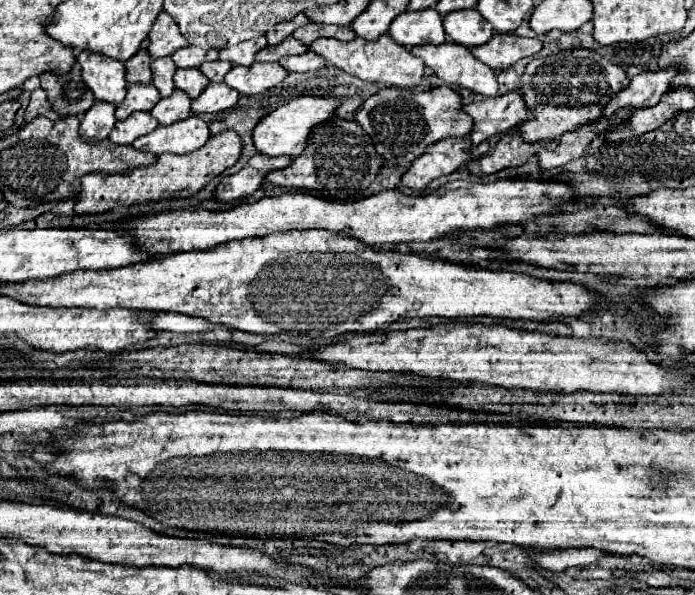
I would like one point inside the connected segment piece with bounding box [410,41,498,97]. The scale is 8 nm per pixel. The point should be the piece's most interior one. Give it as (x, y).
(454, 64)

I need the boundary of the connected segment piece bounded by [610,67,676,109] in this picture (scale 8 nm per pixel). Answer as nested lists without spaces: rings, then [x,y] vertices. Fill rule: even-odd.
[[[660,69],[660,71],[648,71],[632,77],[630,85],[624,87],[610,103],[620,109],[620,107],[652,107],[660,101],[660,97],[670,89],[672,77],[676,75],[676,69]]]

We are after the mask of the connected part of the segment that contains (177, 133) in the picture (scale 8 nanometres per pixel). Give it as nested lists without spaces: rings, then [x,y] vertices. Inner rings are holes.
[[[188,117],[168,127],[160,125],[156,131],[136,139],[132,145],[138,151],[150,151],[154,155],[162,155],[162,153],[184,155],[206,145],[208,139],[210,139],[208,125],[200,117]]]

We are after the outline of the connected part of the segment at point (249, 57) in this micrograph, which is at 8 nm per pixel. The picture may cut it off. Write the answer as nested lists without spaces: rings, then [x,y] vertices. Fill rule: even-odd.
[[[256,37],[252,41],[244,41],[238,43],[234,47],[222,49],[220,51],[220,59],[230,61],[234,65],[252,65],[254,63],[254,55],[266,47],[266,37]]]

